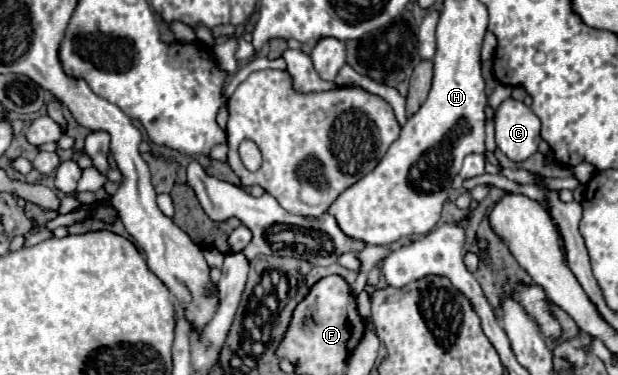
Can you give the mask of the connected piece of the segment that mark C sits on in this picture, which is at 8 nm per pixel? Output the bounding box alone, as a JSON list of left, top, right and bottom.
[495,97,539,161]

